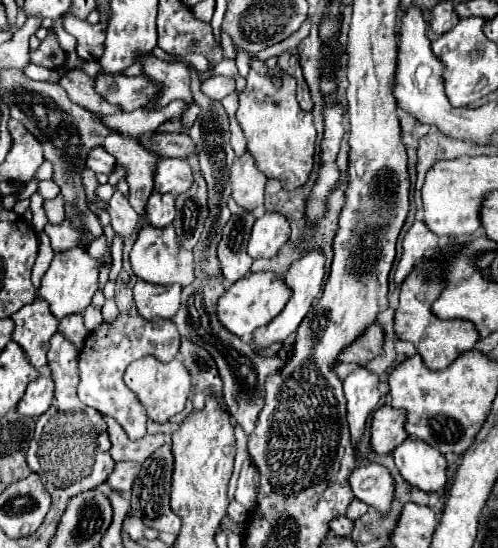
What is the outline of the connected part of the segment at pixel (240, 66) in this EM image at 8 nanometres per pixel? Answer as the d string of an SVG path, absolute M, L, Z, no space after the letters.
M240 50L235 60L239 74L246 78L250 71L250 57L251 54L245 50Z

